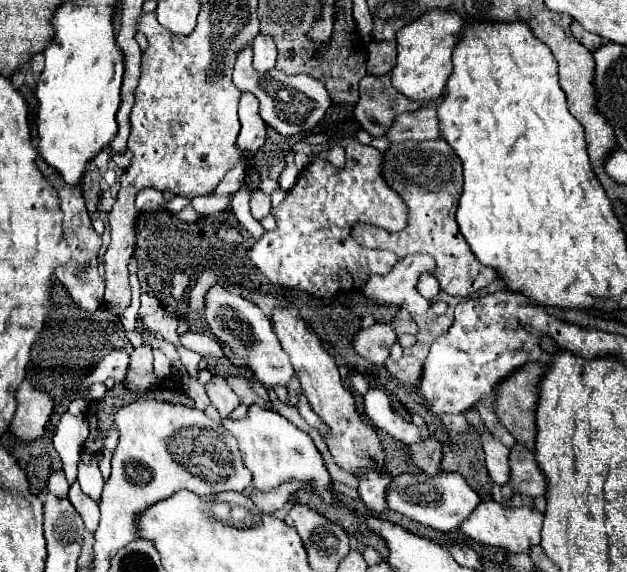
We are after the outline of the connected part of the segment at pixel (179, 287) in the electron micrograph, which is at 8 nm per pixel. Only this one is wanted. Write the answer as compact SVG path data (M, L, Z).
M176 273L176 275L172 277L172 281L170 281L170 293L172 293L172 297L174 297L174 299L182 299L184 289L188 287L188 283L190 283L190 279L188 279L186 275Z

